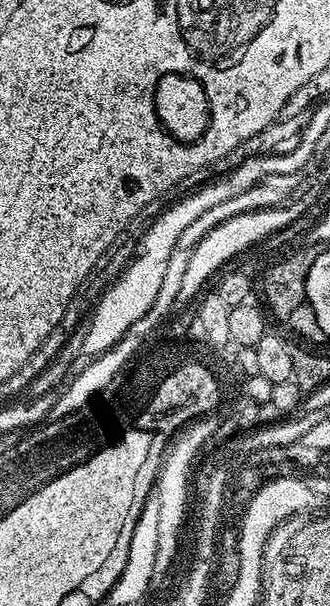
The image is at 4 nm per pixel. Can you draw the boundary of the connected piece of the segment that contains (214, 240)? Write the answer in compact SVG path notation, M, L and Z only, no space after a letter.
M303 199L301 203L293 205L285 205L284 207L273 207L262 211L249 211L246 215L238 215L229 221L225 221L221 225L217 225L217 229L210 230L209 233L198 243L197 249L193 251L192 257L189 259L188 268L184 272L184 280L178 289L175 298L178 306L187 304L208 281L209 277L220 272L219 266L239 257L246 246L254 247L262 244L262 239L266 235L271 235L274 231L279 231L282 227L292 226L296 222L295 211L299 211L299 207L303 207L303 203L307 203L307 199Z

